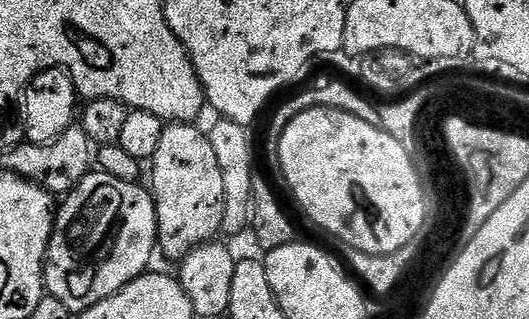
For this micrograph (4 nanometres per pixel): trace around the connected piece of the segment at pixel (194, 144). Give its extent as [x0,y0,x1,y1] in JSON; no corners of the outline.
[148,122,224,261]

